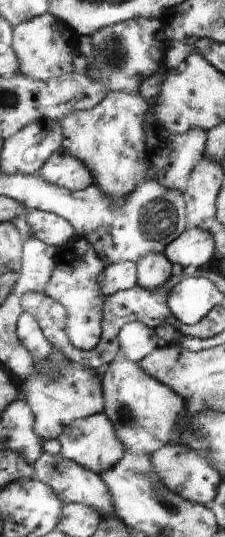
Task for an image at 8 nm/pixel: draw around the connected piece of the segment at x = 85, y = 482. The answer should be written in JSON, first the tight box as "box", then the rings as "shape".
{"box":[35,452,115,518],"shape":[[[45,452],[45,456],[41,456],[41,460],[37,462],[37,476],[35,476],[35,479],[41,480],[41,482],[45,482],[45,484],[49,484],[49,486],[53,486],[53,488],[57,488],[57,496],[59,496],[59,492],[61,492],[61,500],[63,500],[63,502],[93,504],[93,508],[99,508],[101,512],[105,512],[107,518],[115,514],[113,498],[111,498],[111,492],[107,490],[105,480],[103,480],[99,474],[95,474],[93,470],[81,466],[79,462],[65,458],[63,454],[53,456],[53,454]]]}

